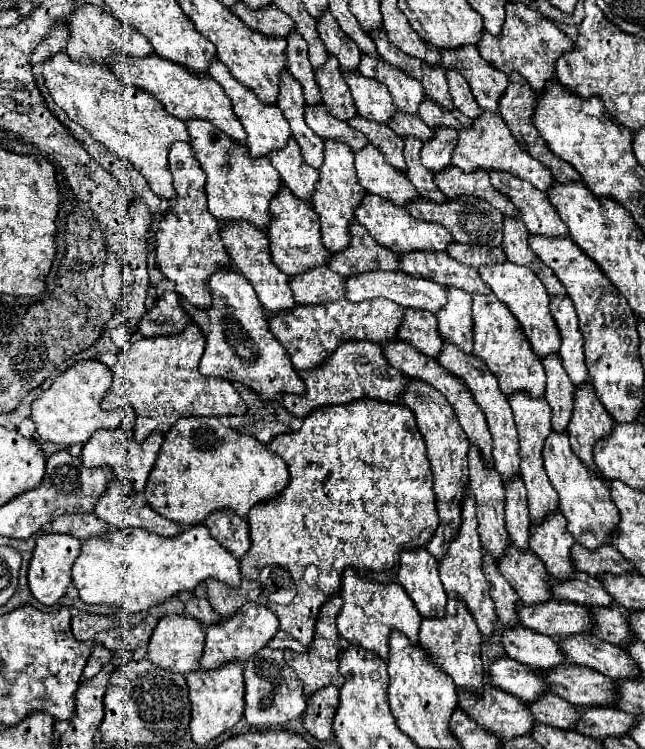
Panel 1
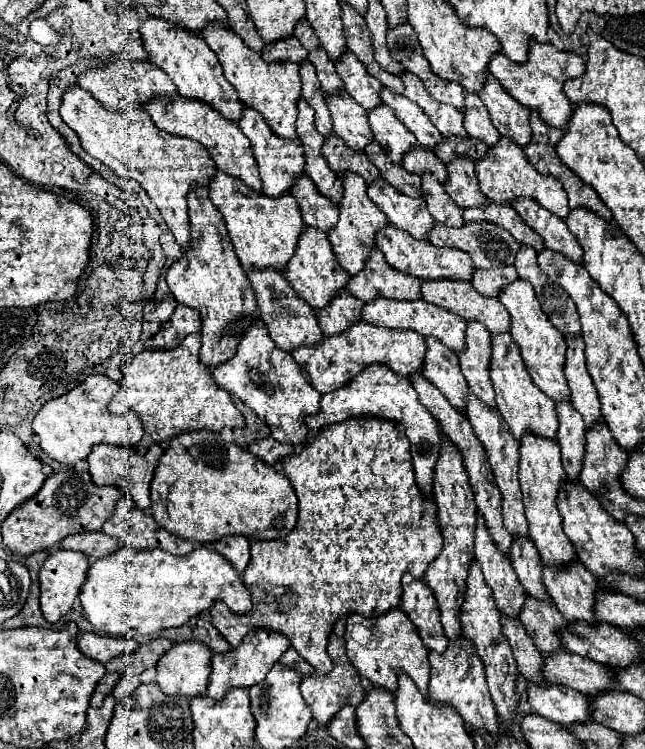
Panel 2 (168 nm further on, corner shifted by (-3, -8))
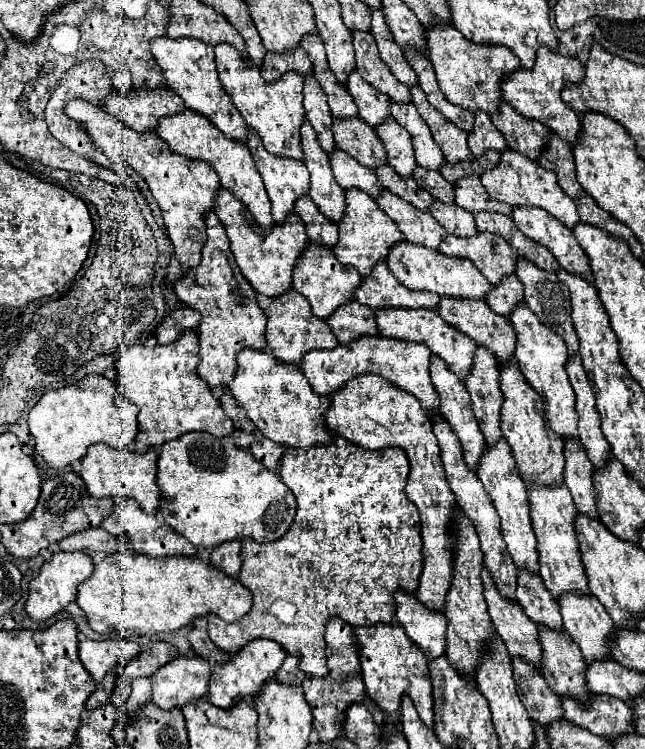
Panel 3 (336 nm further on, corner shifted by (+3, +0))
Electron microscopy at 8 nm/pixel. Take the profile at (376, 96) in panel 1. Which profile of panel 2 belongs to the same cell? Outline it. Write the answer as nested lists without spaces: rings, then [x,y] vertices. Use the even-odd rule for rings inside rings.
[[[377,107],[377,111],[373,111],[373,115],[369,117],[369,125],[371,131],[375,135],[375,141],[385,149],[387,157],[395,163],[401,165],[403,157],[407,151],[413,149],[415,139],[413,133],[393,115],[393,111],[389,111],[389,107]]]

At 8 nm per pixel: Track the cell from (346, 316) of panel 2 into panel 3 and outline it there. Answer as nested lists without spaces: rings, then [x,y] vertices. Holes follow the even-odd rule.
[[[351,299],[351,303],[339,307],[339,311],[335,311],[327,323],[339,343],[349,343],[361,335],[377,335],[375,311],[363,307],[363,303],[357,299]]]

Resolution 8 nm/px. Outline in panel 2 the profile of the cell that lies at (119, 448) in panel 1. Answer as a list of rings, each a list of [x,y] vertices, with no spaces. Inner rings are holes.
[[[155,443],[153,447],[149,447],[149,451],[145,455],[135,453],[133,449],[127,447],[117,447],[117,445],[97,445],[93,447],[93,451],[89,453],[87,461],[91,465],[89,473],[93,477],[93,483],[103,487],[103,485],[115,485],[119,489],[123,489],[127,495],[131,495],[131,499],[137,503],[137,507],[141,507],[143,511],[151,507],[151,499],[149,499],[149,485],[155,473],[155,467],[159,463],[159,457],[163,455],[163,449],[159,443]]]

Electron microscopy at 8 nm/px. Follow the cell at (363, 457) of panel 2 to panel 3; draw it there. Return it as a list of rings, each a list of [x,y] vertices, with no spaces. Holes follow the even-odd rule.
[[[331,441],[329,445],[321,445],[321,447],[311,447],[311,449],[287,449],[287,453],[281,457],[279,463],[279,475],[283,479],[283,483],[293,491],[295,499],[297,499],[297,517],[295,523],[289,527],[287,535],[283,535],[281,539],[277,539],[275,543],[255,543],[253,539],[245,539],[243,541],[243,565],[239,571],[239,581],[251,591],[253,595],[253,607],[251,611],[237,623],[223,623],[223,619],[219,619],[217,615],[207,615],[209,621],[209,637],[215,645],[219,645],[221,649],[225,649],[227,653],[235,653],[239,651],[245,643],[249,643],[251,639],[257,637],[265,637],[265,639],[273,639],[277,643],[283,645],[283,649],[289,655],[299,657],[299,669],[305,671],[307,675],[313,677],[323,677],[327,675],[327,661],[325,661],[325,625],[329,621],[329,617],[339,615],[343,621],[347,621],[349,625],[375,625],[375,623],[391,623],[393,615],[395,615],[395,591],[397,589],[405,589],[409,593],[413,593],[417,589],[419,583],[419,575],[423,569],[423,539],[421,539],[421,527],[419,527],[419,511],[417,507],[407,499],[405,495],[405,485],[407,485],[407,475],[409,475],[409,459],[407,453],[401,447],[385,447],[381,451],[363,451],[355,445],[349,443],[341,443],[341,441]]]

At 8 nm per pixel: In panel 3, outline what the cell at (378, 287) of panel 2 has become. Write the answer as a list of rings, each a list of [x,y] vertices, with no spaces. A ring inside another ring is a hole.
[[[377,263],[371,275],[363,277],[363,283],[355,289],[355,299],[371,309],[383,307],[405,307],[405,309],[437,309],[439,295],[431,295],[431,291],[411,291],[399,283],[387,263]]]

